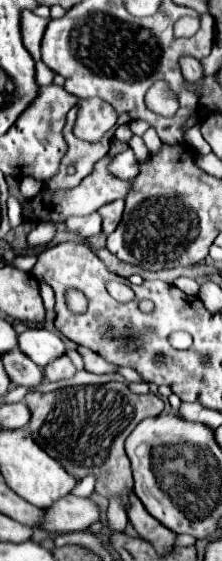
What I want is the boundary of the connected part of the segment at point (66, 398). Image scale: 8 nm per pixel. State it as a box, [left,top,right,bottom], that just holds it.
[25,381,163,505]

